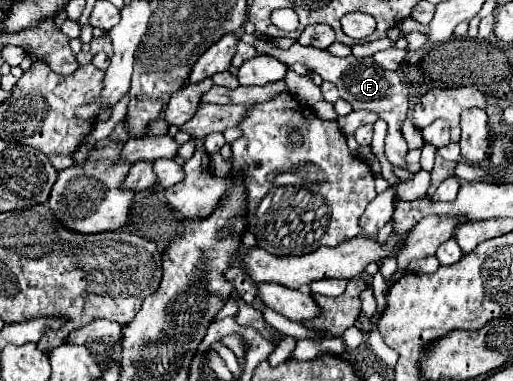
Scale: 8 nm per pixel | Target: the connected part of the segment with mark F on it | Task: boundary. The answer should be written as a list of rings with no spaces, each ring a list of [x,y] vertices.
[[[266,35],[256,37],[254,47],[256,47],[256,51],[260,55],[276,57],[276,59],[280,59],[286,65],[302,63],[302,65],[314,69],[324,81],[326,79],[332,81],[338,87],[340,95],[346,95],[346,101],[354,109],[372,109],[372,111],[378,111],[380,119],[384,119],[388,123],[388,135],[386,135],[386,149],[384,149],[384,153],[388,157],[396,157],[392,161],[397,161],[399,168],[404,169],[406,167],[405,156],[406,151],[408,151],[408,145],[406,145],[406,141],[402,137],[402,123],[404,123],[406,113],[408,113],[408,87],[406,87],[406,83],[402,83],[402,79],[398,77],[396,71],[386,71],[380,65],[374,65],[372,57],[358,59],[358,57],[350,55],[350,57],[340,59],[340,57],[334,57],[332,53],[328,53],[328,51],[322,51],[322,49],[316,49],[316,47],[304,47],[300,43],[292,43],[290,49],[282,49],[282,47],[278,47],[272,41],[272,37],[266,37]]]

